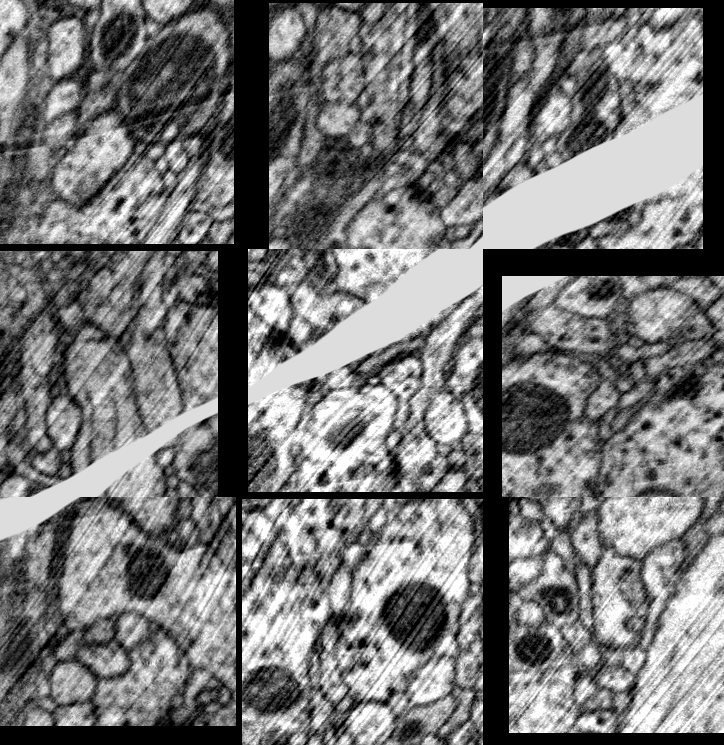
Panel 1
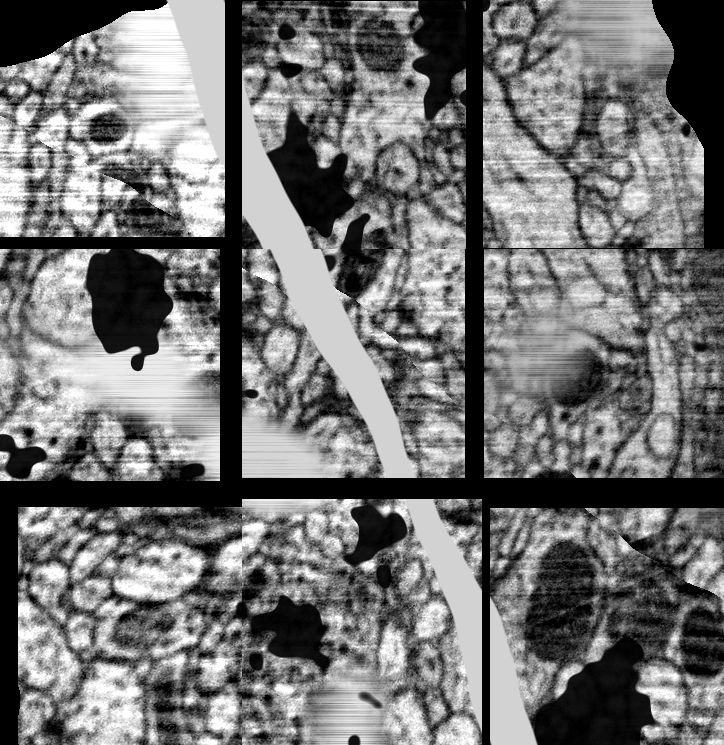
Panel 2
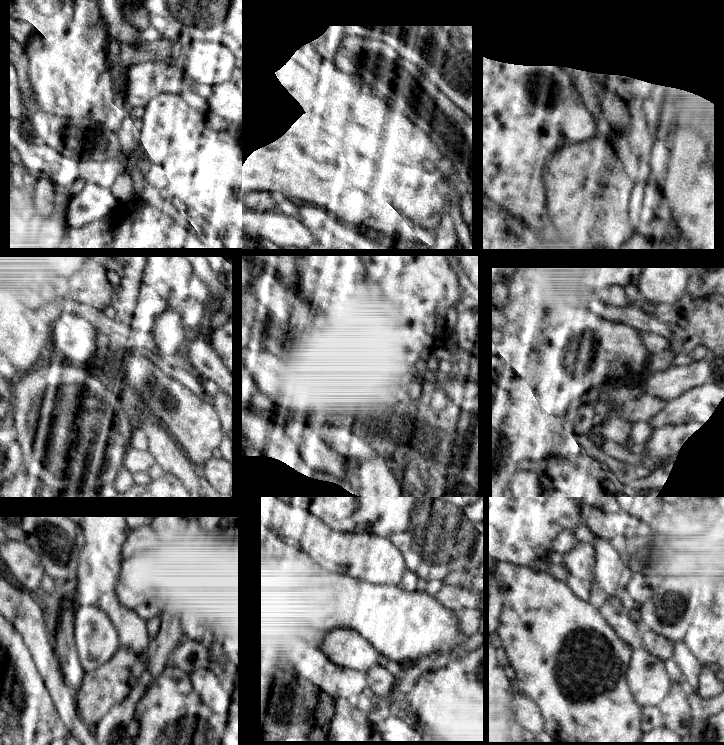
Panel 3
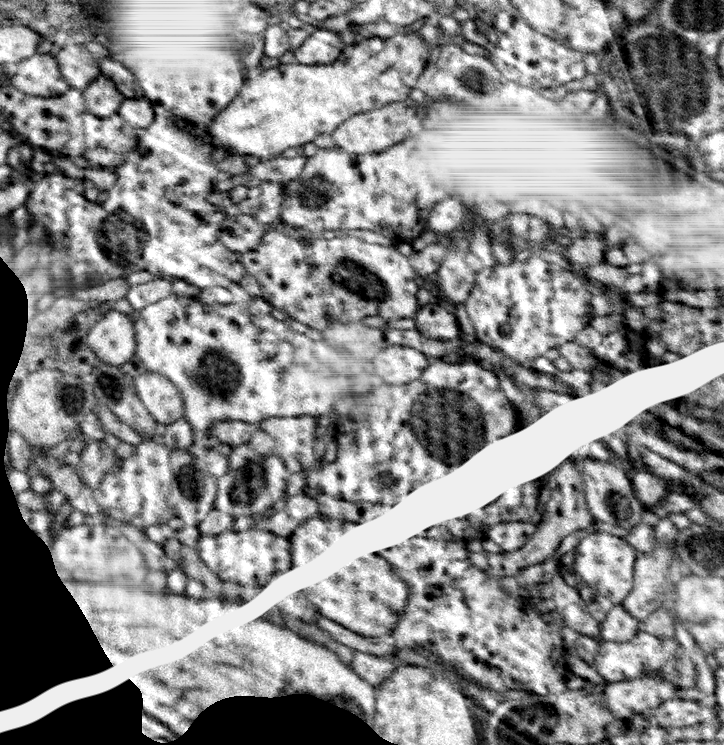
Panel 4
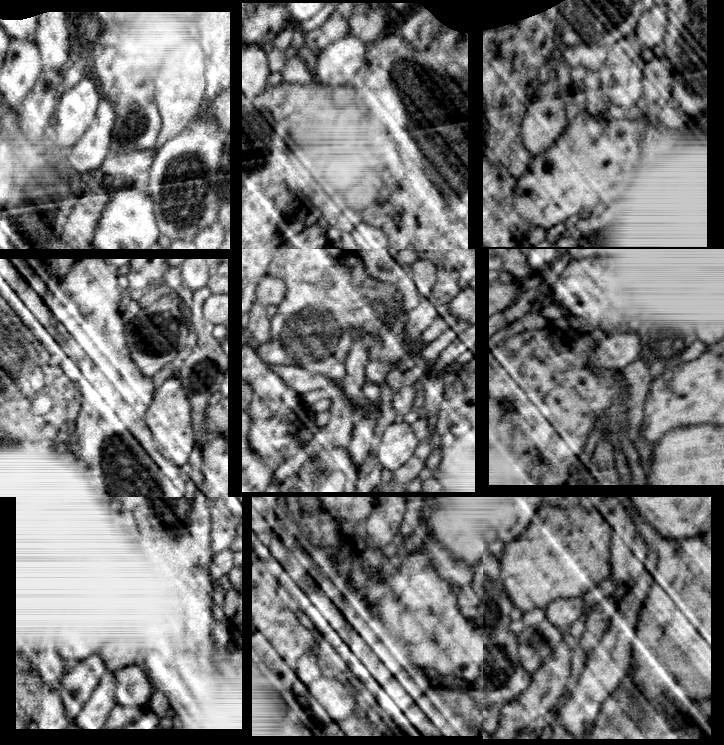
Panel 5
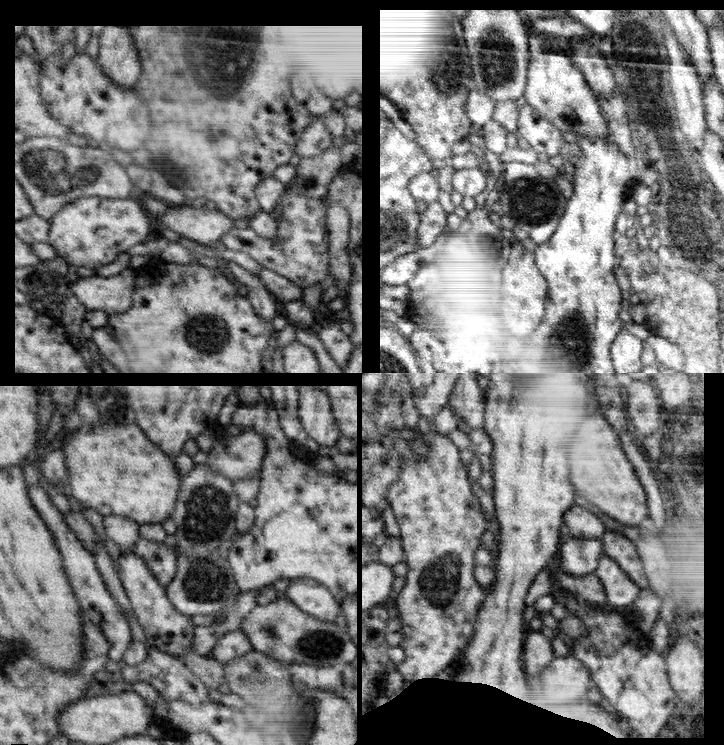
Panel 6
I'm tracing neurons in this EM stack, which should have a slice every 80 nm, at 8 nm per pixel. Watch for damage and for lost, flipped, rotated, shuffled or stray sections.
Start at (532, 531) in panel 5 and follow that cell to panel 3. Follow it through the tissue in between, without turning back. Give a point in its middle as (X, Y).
(589, 189)

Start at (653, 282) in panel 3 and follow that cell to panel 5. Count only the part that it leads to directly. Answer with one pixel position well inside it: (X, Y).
(332, 701)

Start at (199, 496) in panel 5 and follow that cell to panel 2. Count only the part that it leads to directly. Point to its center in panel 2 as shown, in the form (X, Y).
(446, 199)

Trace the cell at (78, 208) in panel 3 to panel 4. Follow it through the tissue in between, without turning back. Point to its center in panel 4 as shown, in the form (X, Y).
(446, 218)

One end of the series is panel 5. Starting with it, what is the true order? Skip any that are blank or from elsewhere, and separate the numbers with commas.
5, 6, 2, 4, 1, 3

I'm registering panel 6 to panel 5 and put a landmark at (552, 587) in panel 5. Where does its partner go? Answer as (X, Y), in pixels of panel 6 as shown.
(136, 504)

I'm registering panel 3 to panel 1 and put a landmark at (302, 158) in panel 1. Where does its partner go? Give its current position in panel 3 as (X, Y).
(190, 378)

